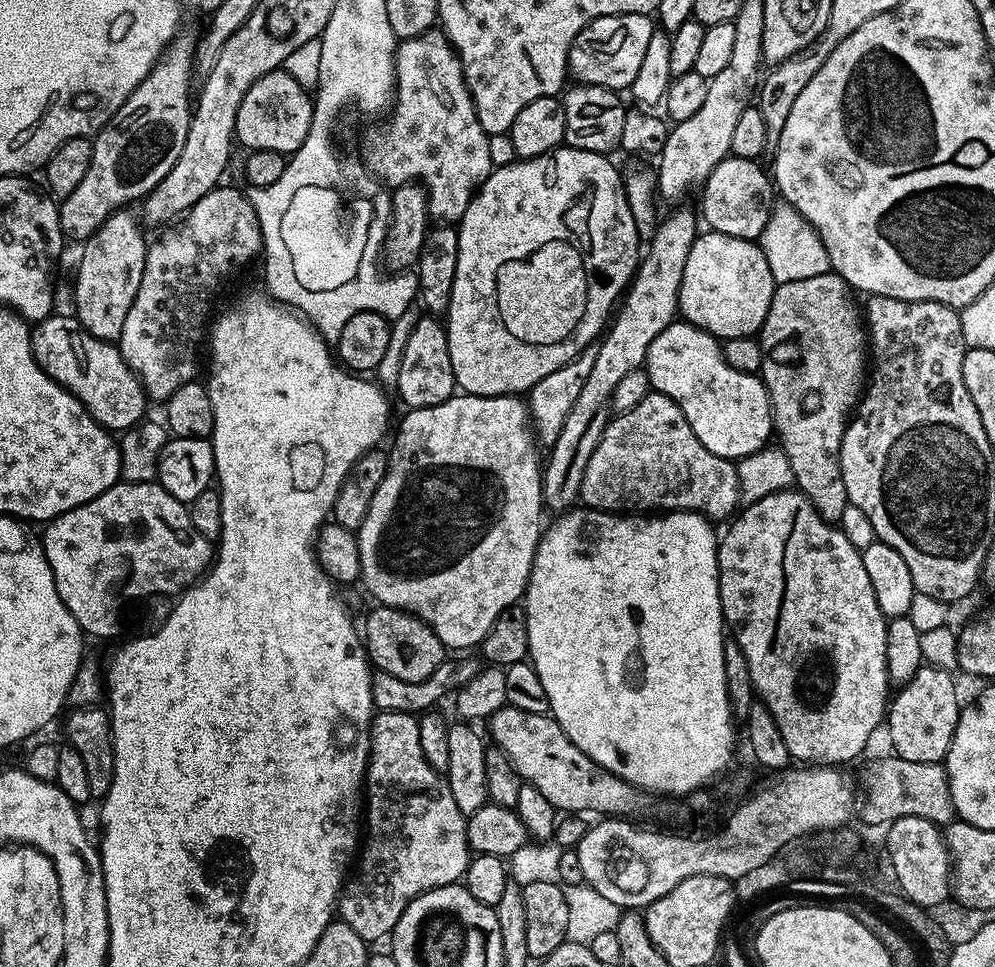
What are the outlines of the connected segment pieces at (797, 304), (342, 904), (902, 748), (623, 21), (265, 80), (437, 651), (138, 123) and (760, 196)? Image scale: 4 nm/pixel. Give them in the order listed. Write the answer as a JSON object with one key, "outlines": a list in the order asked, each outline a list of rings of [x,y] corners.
{"outlines":[[[[831,270],[814,278],[777,284],[766,322],[758,333],[762,350],[758,375],[772,403],[772,427],[778,447],[790,462],[795,487],[803,492],[820,517],[829,522],[840,522],[836,520],[842,519],[844,511],[850,508],[846,482],[842,482],[840,447],[866,384],[866,324],[852,296],[853,289]]],[[[377,711],[375,715],[373,715],[371,729],[372,737],[370,738],[368,774],[366,777],[366,839],[363,841],[362,847],[358,852],[358,857],[360,856],[360,865],[357,866],[356,873],[354,873],[354,868],[351,875],[347,877],[338,901],[339,919],[343,921],[343,923],[348,924],[350,930],[354,930],[354,934],[358,934],[365,942],[380,940],[383,936],[385,939],[398,922],[398,918],[402,918],[402,910],[406,910],[406,906],[416,896],[420,896],[423,892],[431,888],[441,888],[447,884],[457,883],[457,881],[463,877],[464,871],[468,869],[468,861],[470,859],[468,821],[464,812],[458,810],[458,802],[454,802],[454,794],[450,794],[450,786],[448,785],[447,779],[445,779],[441,773],[436,772],[434,766],[430,766],[430,762],[426,762],[426,754],[422,754],[422,745],[420,739],[418,739],[417,717],[411,712]]],[[[921,666],[918,674],[897,691],[900,693],[891,697],[886,713],[888,740],[892,743],[891,751],[906,758],[906,762],[938,764],[947,757],[962,707],[952,677],[953,673],[946,669]]],[[[623,12],[613,16],[603,16],[590,22],[574,38],[568,55],[568,71],[581,84],[593,84],[613,90],[631,89],[634,74],[642,66],[646,46],[654,31],[651,15],[642,12]]],[[[277,70],[258,78],[242,106],[238,106],[236,119],[236,140],[245,144],[248,150],[274,150],[291,154],[298,151],[302,142],[306,142],[308,131],[314,119],[314,100],[308,92],[288,73],[288,70]]],[[[373,607],[373,612],[362,624],[362,639],[366,645],[368,659],[379,671],[394,674],[394,678],[402,678],[406,682],[422,682],[438,670],[440,664],[445,663],[446,649],[443,642],[434,634],[434,630],[425,620],[419,620],[414,614],[402,611],[401,608]]],[[[184,34],[177,35],[156,65],[148,69],[134,94],[126,98],[114,118],[107,120],[104,129],[96,133],[92,140],[94,158],[90,160],[86,178],[82,178],[74,194],[63,197],[58,204],[65,237],[87,241],[106,218],[132,206],[135,200],[136,203],[143,201],[154,186],[170,174],[174,162],[178,162],[178,154],[182,154],[182,146],[186,146],[186,134],[192,121],[196,43]]],[[[731,154],[714,166],[713,172],[702,185],[704,197],[700,200],[701,209],[699,208],[703,223],[708,223],[707,227],[711,231],[730,234],[743,240],[759,241],[774,207],[773,181],[769,173],[765,169],[764,173],[760,166],[757,161]]]]}

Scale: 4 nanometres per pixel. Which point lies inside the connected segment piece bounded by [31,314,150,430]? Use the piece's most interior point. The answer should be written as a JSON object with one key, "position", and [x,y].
{"position":[93,370]}

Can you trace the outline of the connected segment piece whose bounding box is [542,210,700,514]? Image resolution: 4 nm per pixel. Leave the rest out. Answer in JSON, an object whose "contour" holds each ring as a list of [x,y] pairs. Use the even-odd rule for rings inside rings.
{"contour":[[[676,210],[661,219],[654,238],[647,241],[646,251],[636,266],[632,283],[628,285],[614,319],[607,325],[599,341],[590,378],[586,378],[586,386],[582,386],[578,402],[574,402],[570,414],[566,414],[562,434],[558,434],[558,442],[550,446],[549,452],[552,453],[546,456],[542,468],[544,508],[552,511],[552,514],[563,514],[579,501],[586,462],[590,462],[590,454],[594,454],[594,446],[598,446],[613,411],[614,386],[618,386],[618,382],[622,382],[623,376],[630,374],[630,370],[643,365],[650,350],[650,342],[654,342],[654,338],[658,338],[658,334],[662,334],[662,330],[666,330],[666,326],[677,319],[682,270],[686,270],[690,246],[700,232],[697,228],[700,226],[697,213],[693,212]]]}

